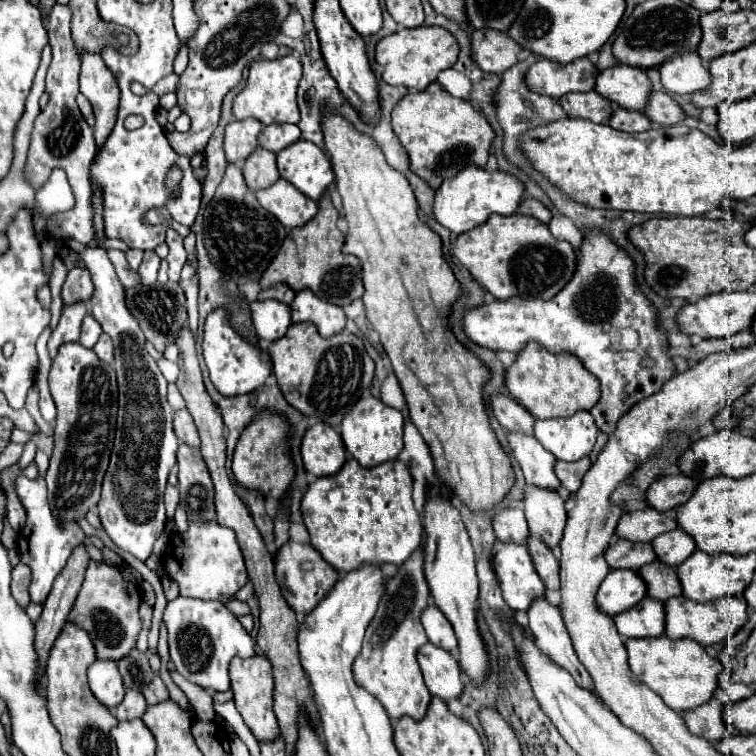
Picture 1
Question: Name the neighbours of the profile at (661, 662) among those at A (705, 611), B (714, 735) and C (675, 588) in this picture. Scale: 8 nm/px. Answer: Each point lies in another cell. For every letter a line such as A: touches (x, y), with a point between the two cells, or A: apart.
A: touches (684, 638)
B: touches (698, 706)
C: apart

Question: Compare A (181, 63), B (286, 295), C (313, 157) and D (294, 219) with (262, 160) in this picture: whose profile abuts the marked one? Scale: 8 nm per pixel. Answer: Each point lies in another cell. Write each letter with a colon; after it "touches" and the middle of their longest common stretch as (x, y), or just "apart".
A: apart
B: apart
C: touches (276, 166)
D: touches (267, 186)

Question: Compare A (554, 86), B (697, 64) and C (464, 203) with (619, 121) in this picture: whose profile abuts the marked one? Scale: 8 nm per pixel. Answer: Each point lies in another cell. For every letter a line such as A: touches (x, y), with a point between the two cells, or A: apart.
A: apart
B: apart
C: apart

